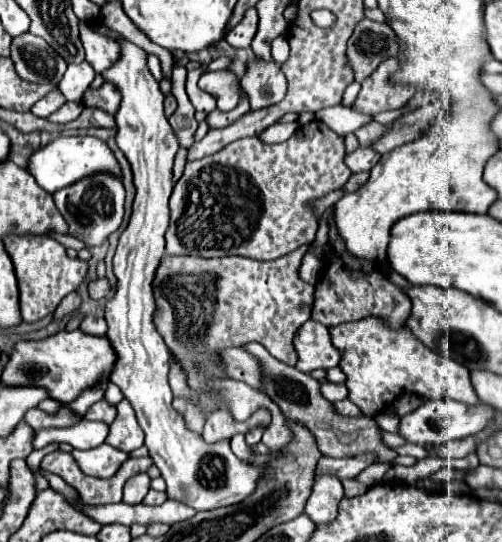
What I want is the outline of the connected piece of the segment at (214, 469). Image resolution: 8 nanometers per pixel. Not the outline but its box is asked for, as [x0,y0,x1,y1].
[103,40,267,510]

